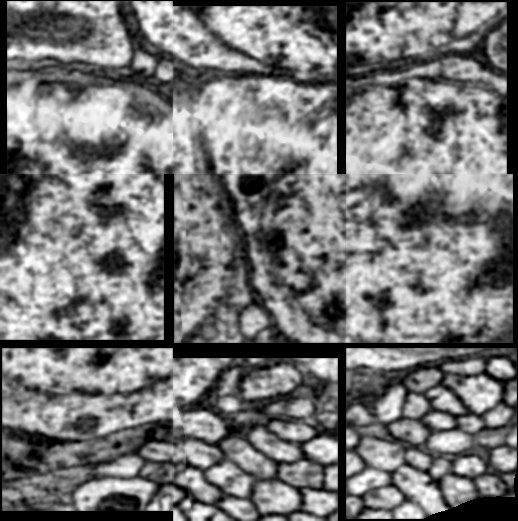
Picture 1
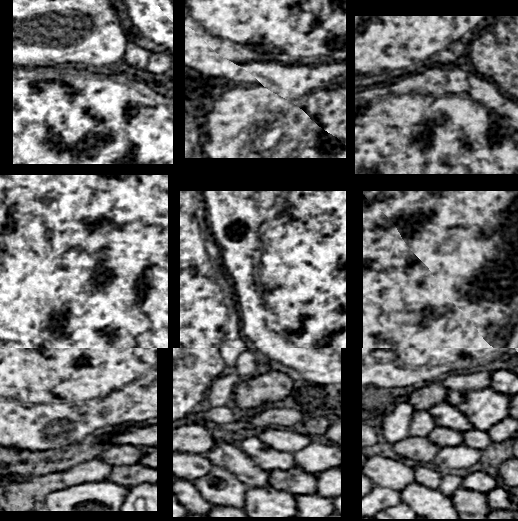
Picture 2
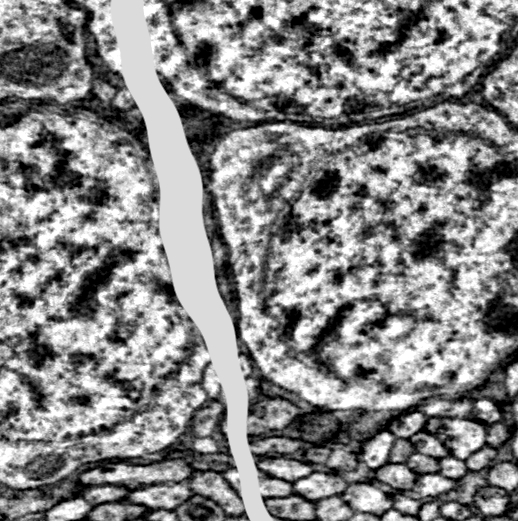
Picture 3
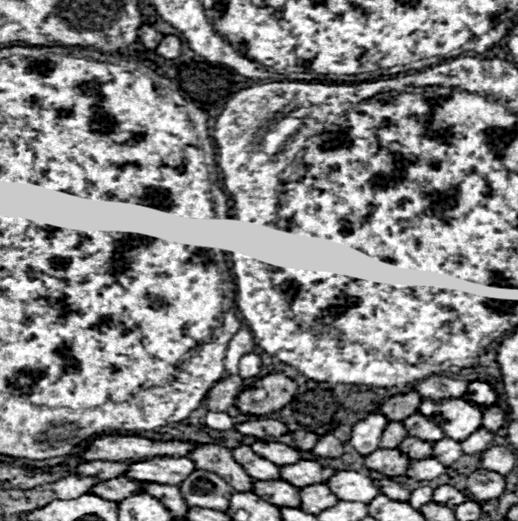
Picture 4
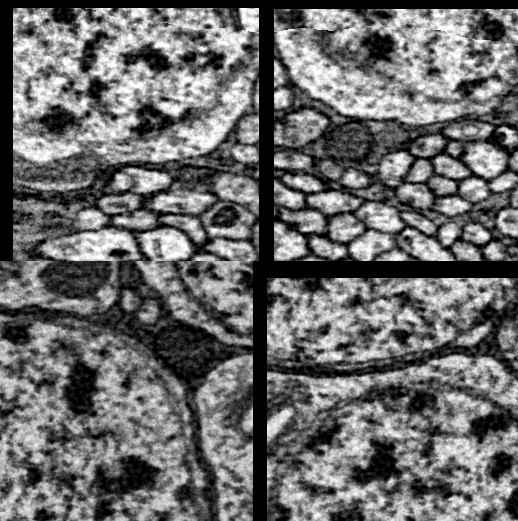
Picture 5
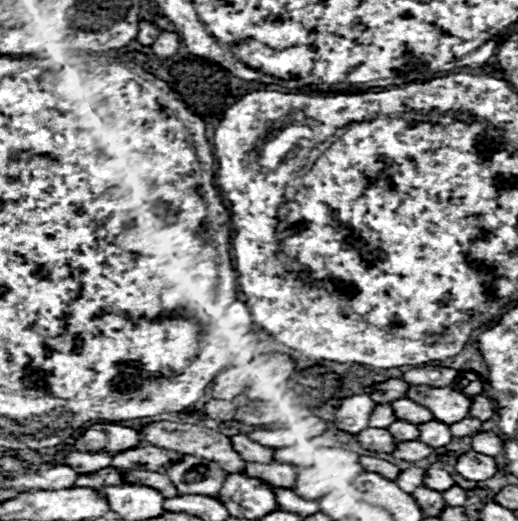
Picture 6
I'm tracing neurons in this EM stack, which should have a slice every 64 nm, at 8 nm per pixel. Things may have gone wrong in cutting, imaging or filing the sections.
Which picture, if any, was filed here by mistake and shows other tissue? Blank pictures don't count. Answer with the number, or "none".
none

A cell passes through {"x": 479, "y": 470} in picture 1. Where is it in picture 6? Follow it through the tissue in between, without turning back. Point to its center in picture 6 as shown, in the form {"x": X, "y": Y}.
{"x": 440, "y": 480}

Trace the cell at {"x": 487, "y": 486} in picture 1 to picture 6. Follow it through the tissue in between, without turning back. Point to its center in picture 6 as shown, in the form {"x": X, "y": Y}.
{"x": 458, "y": 497}

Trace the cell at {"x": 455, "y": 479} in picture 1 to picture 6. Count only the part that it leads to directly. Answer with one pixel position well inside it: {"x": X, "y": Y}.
{"x": 431, "y": 501}

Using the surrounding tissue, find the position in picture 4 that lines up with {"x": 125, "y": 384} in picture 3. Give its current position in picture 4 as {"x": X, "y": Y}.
{"x": 151, "y": 353}

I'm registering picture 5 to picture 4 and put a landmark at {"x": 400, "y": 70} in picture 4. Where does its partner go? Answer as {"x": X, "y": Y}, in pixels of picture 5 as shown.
{"x": 388, "y": 362}

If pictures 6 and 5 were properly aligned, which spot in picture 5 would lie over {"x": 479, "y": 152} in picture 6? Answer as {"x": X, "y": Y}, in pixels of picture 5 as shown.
{"x": 475, "y": 434}

